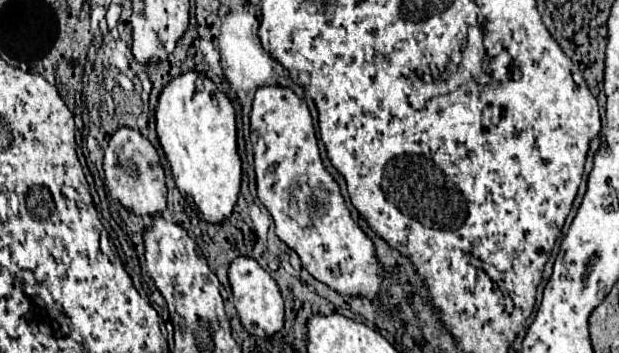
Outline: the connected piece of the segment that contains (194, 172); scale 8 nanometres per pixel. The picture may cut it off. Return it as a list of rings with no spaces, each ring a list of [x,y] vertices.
[[[196,71],[174,77],[160,93],[156,107],[156,131],[162,151],[170,163],[174,181],[184,197],[192,197],[200,217],[210,223],[222,223],[236,207],[242,159],[236,145],[236,115],[230,99],[220,99],[220,105],[212,105],[212,93],[216,85]]]

